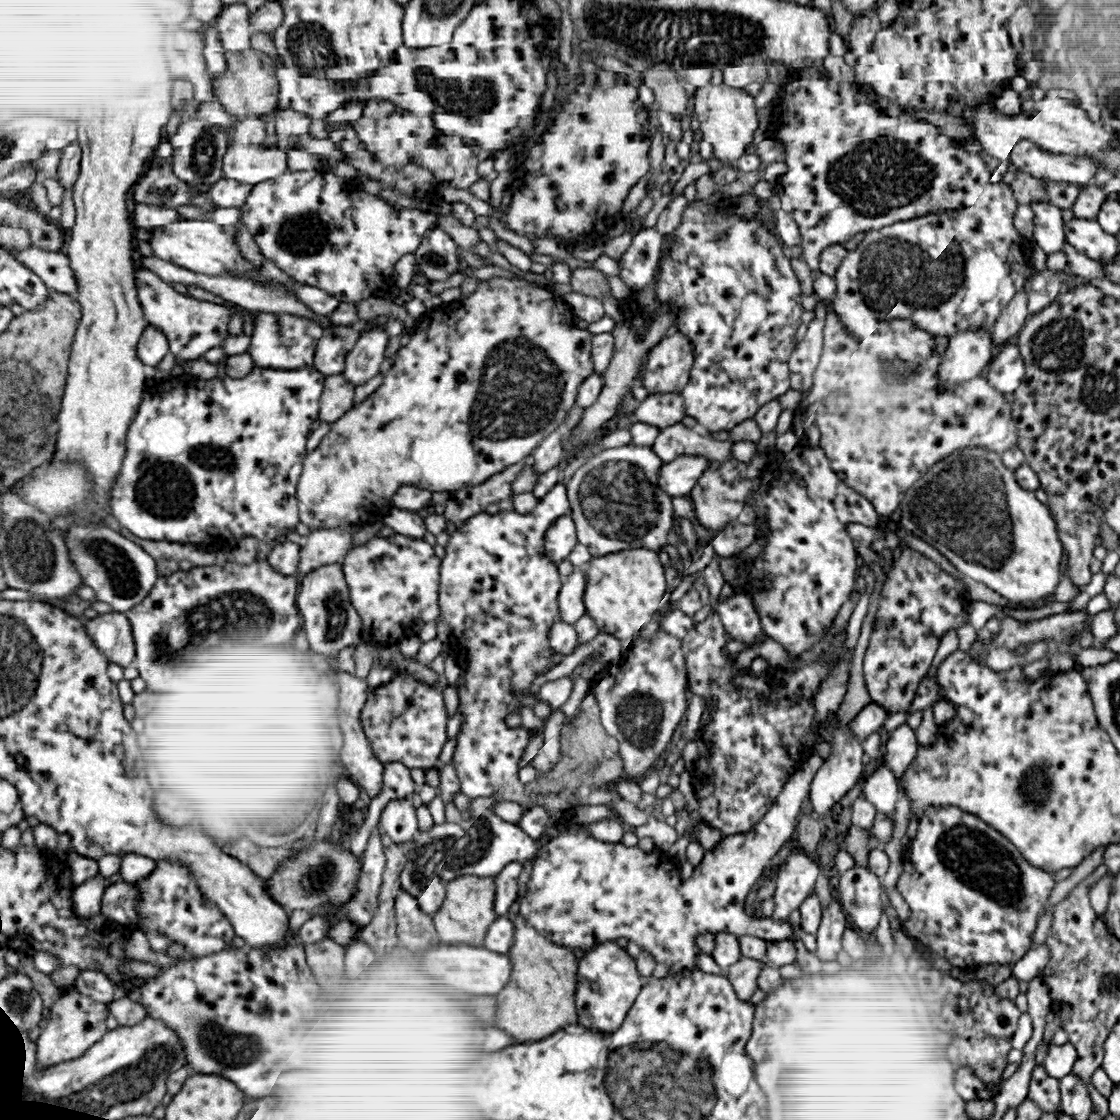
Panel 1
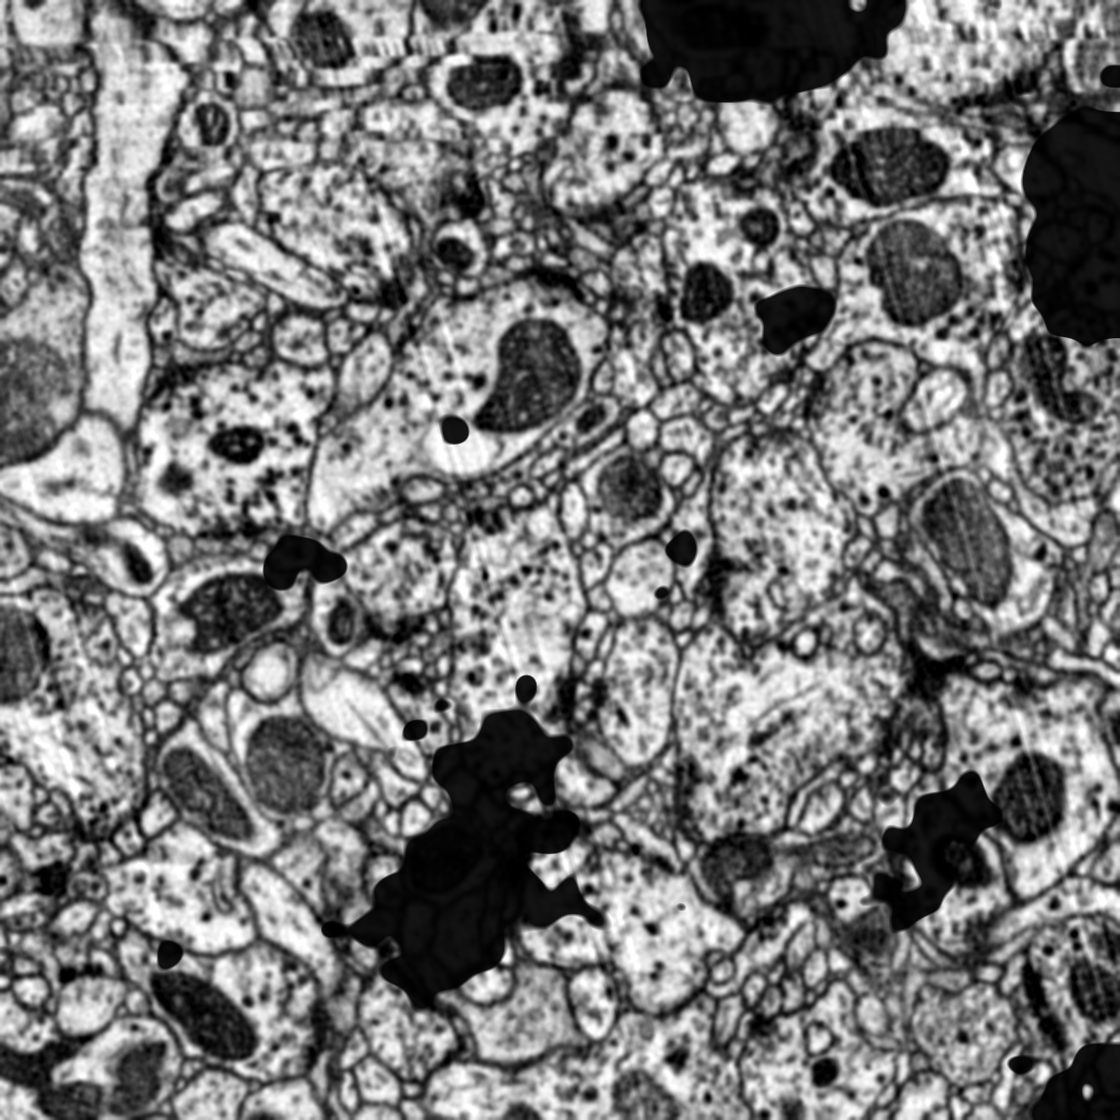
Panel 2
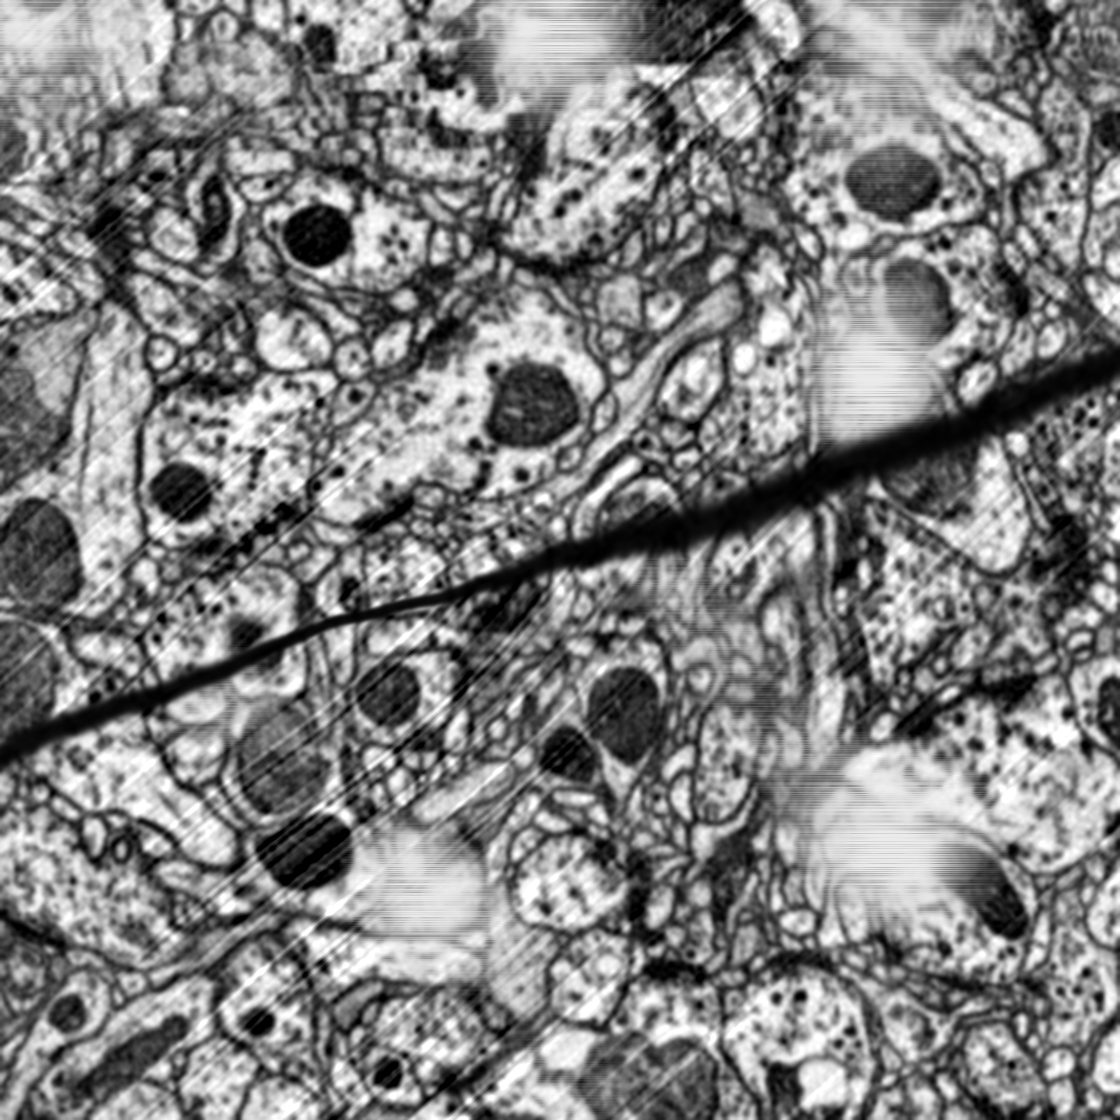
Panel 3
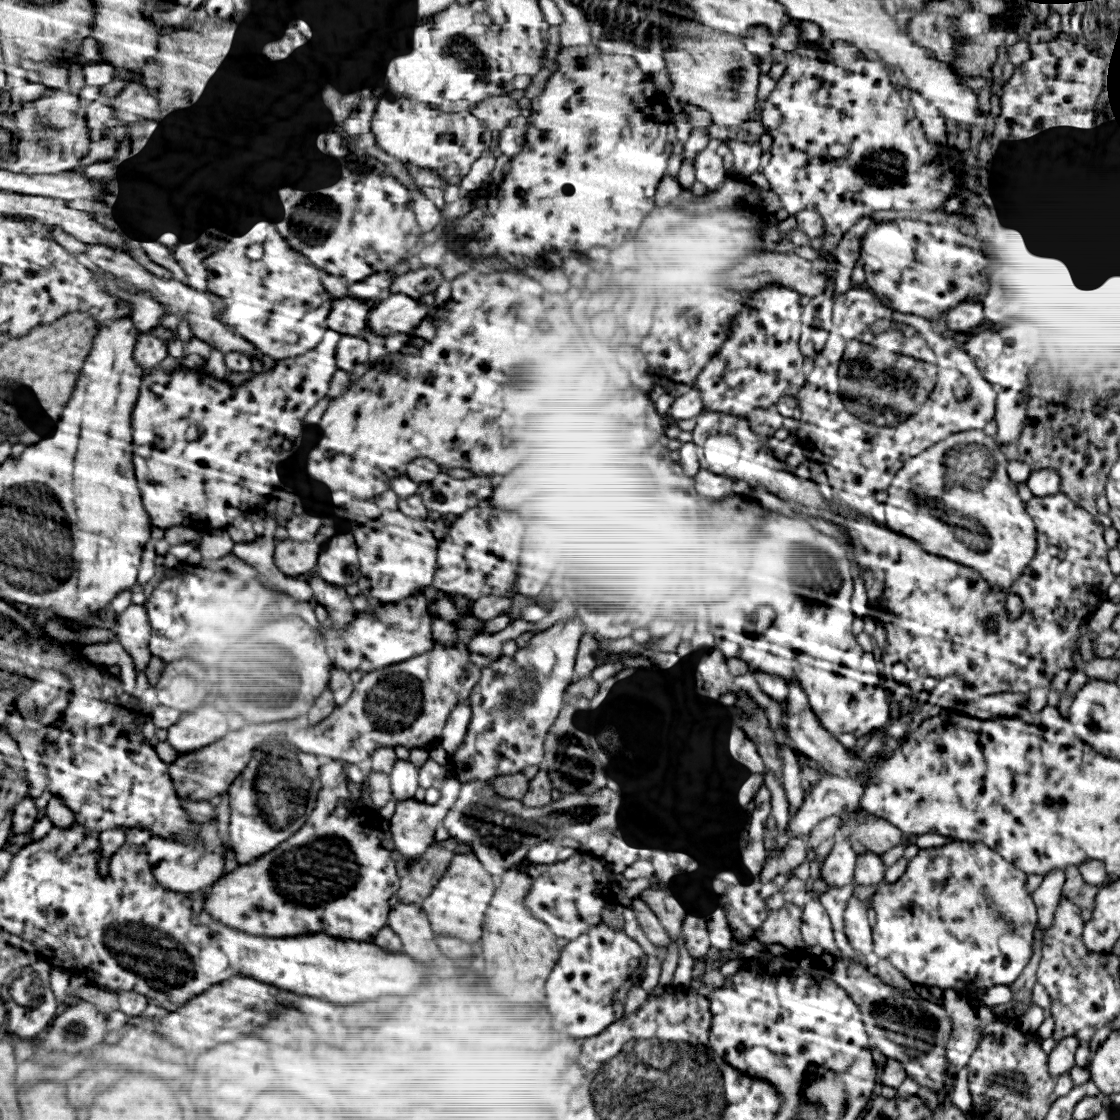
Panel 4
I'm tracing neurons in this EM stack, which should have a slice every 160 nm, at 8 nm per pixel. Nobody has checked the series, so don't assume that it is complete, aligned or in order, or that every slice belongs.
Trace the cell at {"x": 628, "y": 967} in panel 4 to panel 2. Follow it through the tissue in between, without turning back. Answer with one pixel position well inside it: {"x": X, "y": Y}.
{"x": 594, "y": 1000}

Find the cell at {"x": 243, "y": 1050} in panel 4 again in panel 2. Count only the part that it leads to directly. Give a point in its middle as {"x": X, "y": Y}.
{"x": 210, "y": 1106}

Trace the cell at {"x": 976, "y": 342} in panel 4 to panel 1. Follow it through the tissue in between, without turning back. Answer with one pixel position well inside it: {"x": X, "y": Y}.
{"x": 1006, "y": 370}

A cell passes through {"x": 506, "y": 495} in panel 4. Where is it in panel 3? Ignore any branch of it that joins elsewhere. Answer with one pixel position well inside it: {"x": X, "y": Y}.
{"x": 632, "y": 398}

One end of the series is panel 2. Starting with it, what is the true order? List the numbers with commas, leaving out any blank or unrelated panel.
2, 1, 3, 4

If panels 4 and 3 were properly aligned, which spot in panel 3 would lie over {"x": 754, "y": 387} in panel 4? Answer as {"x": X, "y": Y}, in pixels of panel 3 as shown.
{"x": 770, "y": 434}

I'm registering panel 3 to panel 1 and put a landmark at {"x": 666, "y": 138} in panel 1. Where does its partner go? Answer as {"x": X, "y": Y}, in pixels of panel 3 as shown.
{"x": 680, "y": 137}

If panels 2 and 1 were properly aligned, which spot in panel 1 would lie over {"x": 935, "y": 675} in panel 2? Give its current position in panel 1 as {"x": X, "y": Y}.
{"x": 945, "y": 663}

